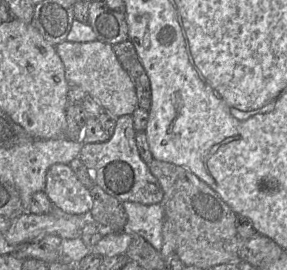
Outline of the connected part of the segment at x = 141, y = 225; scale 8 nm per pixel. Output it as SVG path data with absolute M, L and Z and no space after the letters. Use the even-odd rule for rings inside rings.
M121 202L127 215L126 231L148 241L157 251L162 249L162 226L165 219L161 203L145 205L137 202Z

